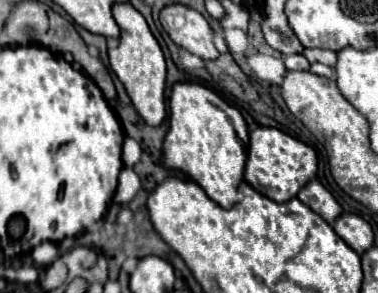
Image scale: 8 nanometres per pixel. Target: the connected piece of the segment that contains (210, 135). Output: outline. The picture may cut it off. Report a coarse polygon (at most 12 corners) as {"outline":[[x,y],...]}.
{"outline":[[199,83],[173,85],[165,165],[225,209],[247,123]]}

